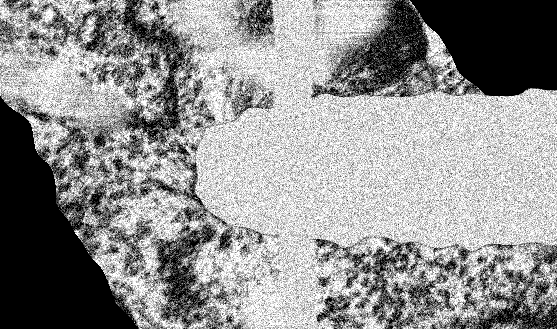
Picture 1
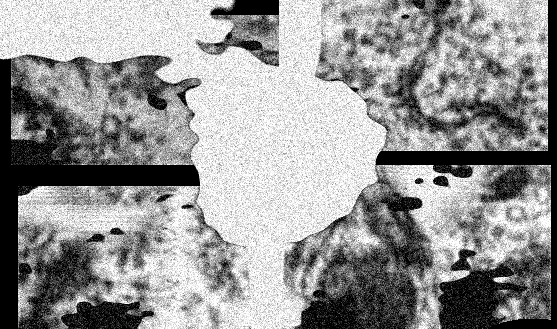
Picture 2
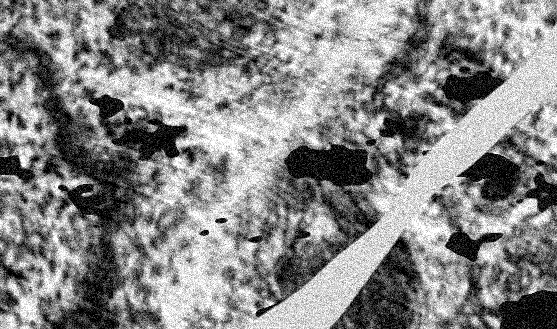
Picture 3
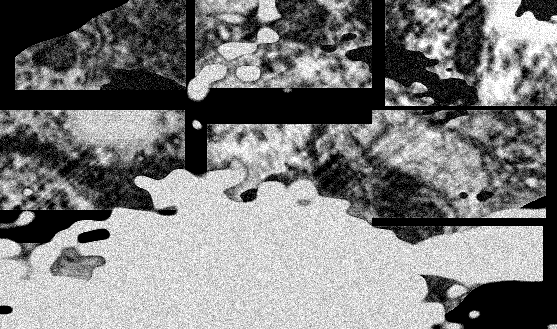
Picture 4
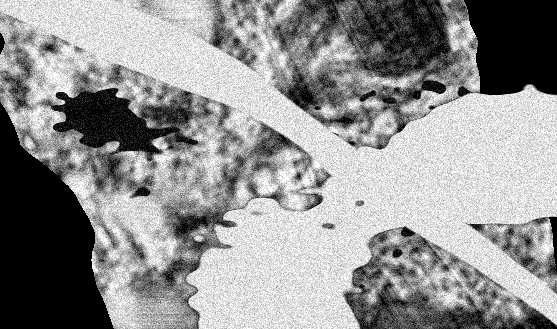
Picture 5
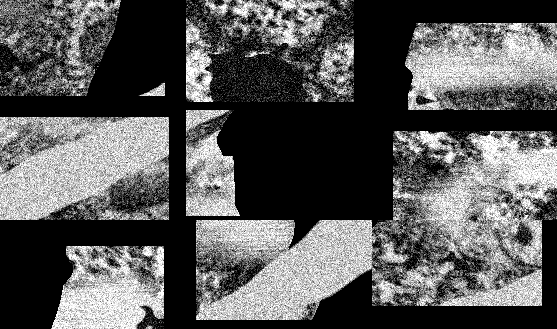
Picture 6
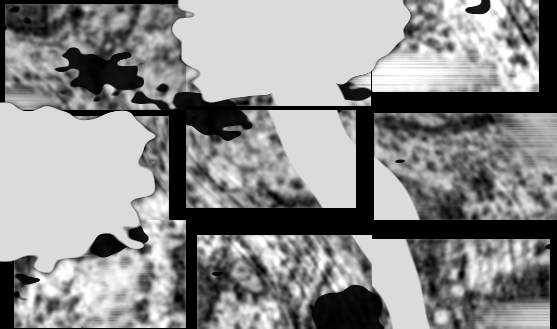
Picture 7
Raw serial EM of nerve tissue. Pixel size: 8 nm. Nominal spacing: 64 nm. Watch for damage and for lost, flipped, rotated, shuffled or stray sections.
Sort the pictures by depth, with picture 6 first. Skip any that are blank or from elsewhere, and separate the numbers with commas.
6, 4, 3, 2, 5, 1, 7

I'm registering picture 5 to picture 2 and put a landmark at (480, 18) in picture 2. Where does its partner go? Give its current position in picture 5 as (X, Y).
(76, 72)

